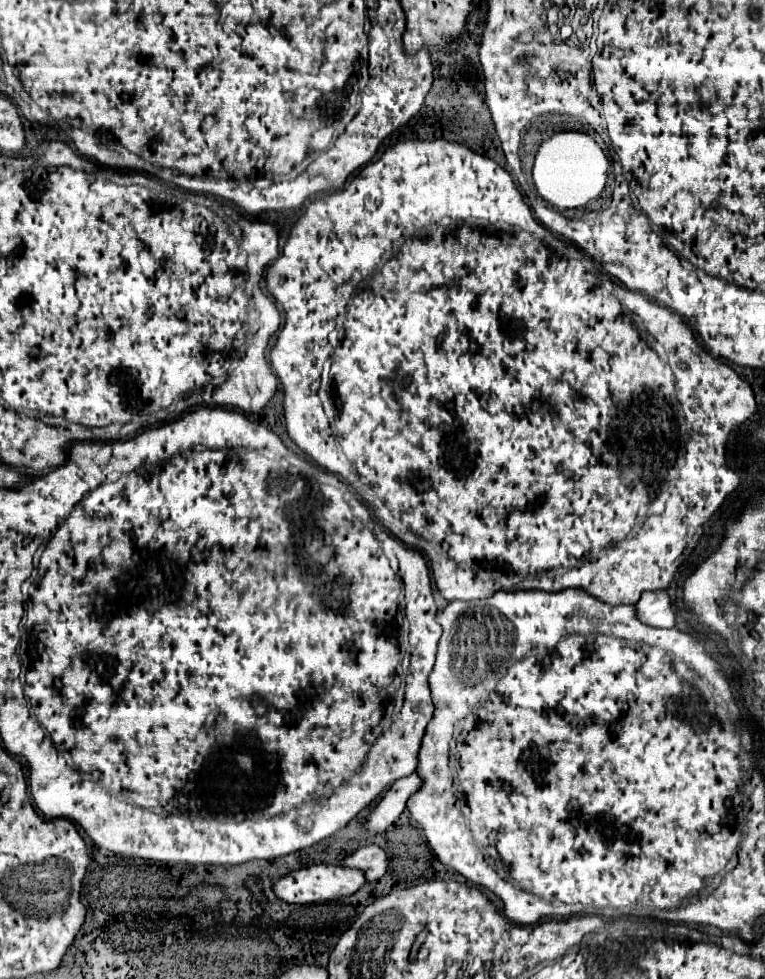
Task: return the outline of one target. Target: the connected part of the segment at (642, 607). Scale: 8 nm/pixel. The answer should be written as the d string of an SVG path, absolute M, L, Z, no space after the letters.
M654 590L642 594L642 598L634 604L638 620L654 626L654 628L672 628L674 626L674 612L670 608L670 598L666 590Z

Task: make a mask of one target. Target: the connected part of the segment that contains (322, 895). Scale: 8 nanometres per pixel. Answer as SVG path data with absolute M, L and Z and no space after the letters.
M316 864L316 866L294 870L288 876L280 878L274 884L274 892L284 902L308 904L308 902L324 902L324 900L338 900L344 896L352 896L364 884L366 884L366 876L362 874L362 870L354 870L346 866L332 866L332 864Z

